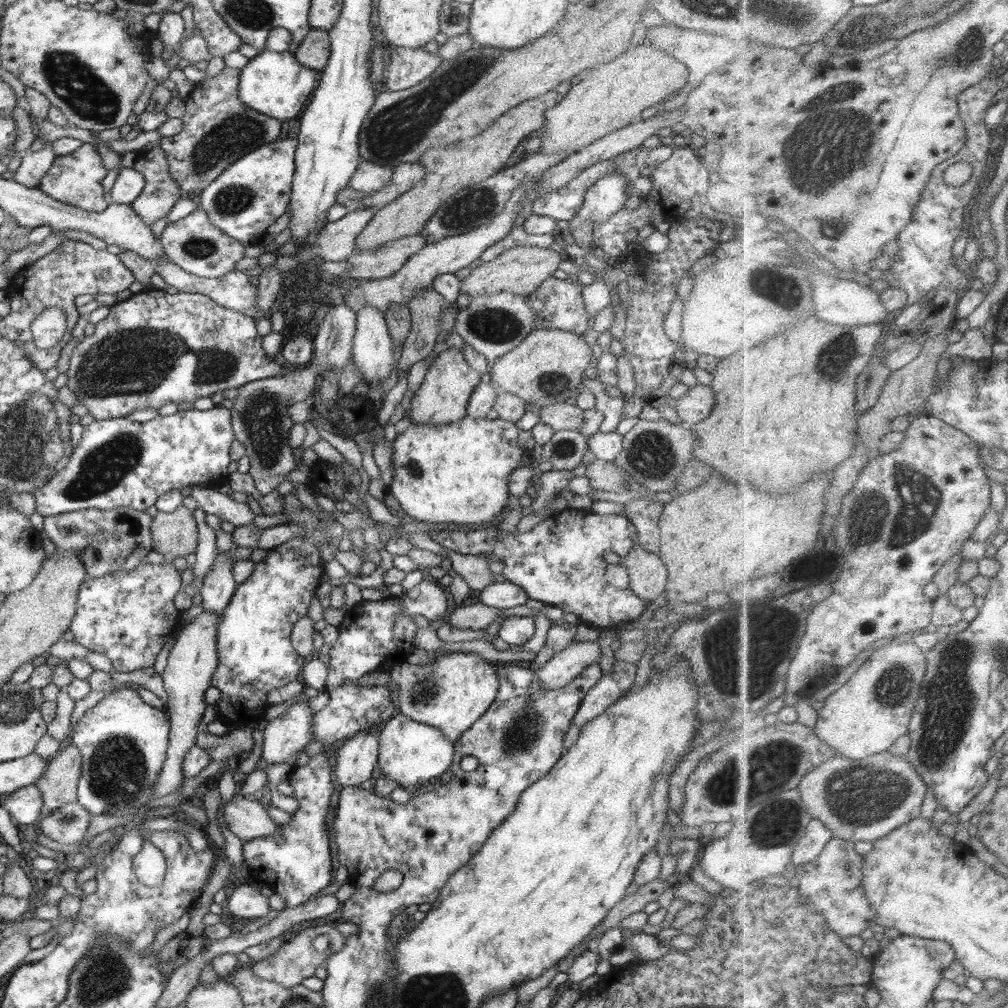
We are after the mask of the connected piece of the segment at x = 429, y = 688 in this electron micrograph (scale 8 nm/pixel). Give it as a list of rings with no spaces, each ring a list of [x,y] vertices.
[[[443,652],[430,656],[431,661],[425,664],[410,664],[407,661],[398,663],[390,669],[390,680],[398,686],[392,694],[396,700],[397,712],[405,714],[416,722],[440,729],[446,739],[456,742],[488,708],[498,695],[498,665],[487,661],[474,652]]]

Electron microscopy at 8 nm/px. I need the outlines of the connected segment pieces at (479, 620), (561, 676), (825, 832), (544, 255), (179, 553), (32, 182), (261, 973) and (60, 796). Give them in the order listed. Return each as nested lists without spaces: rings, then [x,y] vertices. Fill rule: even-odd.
[[[478,602],[472,606],[460,605],[451,608],[445,622],[460,629],[486,630],[493,622],[503,623],[502,616],[504,614],[500,610]]]
[[[573,642],[566,649],[554,653],[540,669],[536,677],[542,689],[558,689],[574,680],[588,666],[602,658],[600,646],[596,642]]]
[[[813,819],[804,840],[796,846],[794,864],[799,866],[815,861],[835,836],[824,820]]]
[[[560,245],[548,248],[516,246],[505,250],[498,258],[472,269],[470,274],[461,281],[460,293],[465,293],[474,299],[500,291],[526,297],[532,294],[546,278],[552,277],[554,271],[558,270],[560,262],[567,258]]]
[[[183,504],[172,513],[158,511],[152,517],[153,550],[162,554],[167,562],[194,553],[198,535],[193,512]]]
[[[46,142],[46,146],[38,152],[27,152],[22,156],[22,164],[14,172],[13,180],[28,187],[38,187],[42,177],[52,168],[56,161],[53,143]]]
[[[324,924],[321,926],[309,927],[307,930],[289,934],[286,937],[286,941],[282,943],[280,949],[276,949],[276,953],[272,953],[272,956],[266,957],[260,961],[252,963],[252,972],[256,974],[258,978],[264,978],[270,982],[276,982],[280,986],[296,986],[302,984],[304,978],[310,978],[314,976],[314,970],[318,966],[326,966],[326,959],[331,957],[332,954],[342,950],[346,943],[346,936],[338,930],[338,924]],[[316,938],[326,938],[328,940],[328,946],[324,950],[316,950],[314,948],[314,940]]]
[[[70,743],[50,759],[46,772],[35,782],[44,802],[39,820],[64,804],[77,802],[77,784],[81,772],[82,754],[76,744]]]

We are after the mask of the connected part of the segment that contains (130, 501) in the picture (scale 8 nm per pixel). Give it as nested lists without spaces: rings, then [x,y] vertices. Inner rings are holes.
[[[216,406],[204,411],[180,410],[168,416],[158,415],[148,422],[136,422],[128,417],[93,421],[85,426],[68,464],[50,482],[35,488],[36,511],[43,517],[86,508],[114,510],[128,506],[142,511],[168,492],[180,491],[186,486],[205,487],[212,480],[228,479],[228,464],[232,462],[230,448],[234,442],[230,412],[228,408]]]

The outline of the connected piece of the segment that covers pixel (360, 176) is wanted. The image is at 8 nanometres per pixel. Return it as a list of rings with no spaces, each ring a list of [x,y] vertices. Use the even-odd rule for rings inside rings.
[[[361,160],[360,165],[356,167],[356,172],[348,181],[348,187],[364,195],[376,193],[388,185],[393,172],[390,166],[380,166],[368,160]]]

